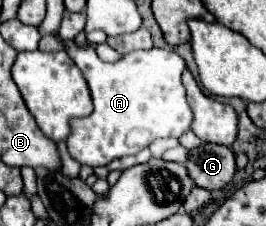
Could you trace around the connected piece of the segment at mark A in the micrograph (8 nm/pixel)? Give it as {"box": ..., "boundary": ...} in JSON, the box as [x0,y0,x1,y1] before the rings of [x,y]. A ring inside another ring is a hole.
{"box":[66,42,192,166],"boundary":[[[66,42],[66,50],[70,58],[76,62],[76,66],[82,70],[92,102],[94,112],[86,118],[74,118],[72,120],[72,134],[68,136],[68,152],[70,156],[86,166],[108,166],[114,158],[122,158],[128,154],[136,154],[144,148],[148,148],[158,138],[180,138],[184,132],[192,126],[192,110],[186,102],[186,90],[182,84],[182,72],[186,68],[184,58],[176,54],[174,50],[166,48],[150,48],[150,50],[134,50],[132,54],[124,54],[118,62],[108,64],[102,62],[94,48],[78,48],[74,42]]]}

